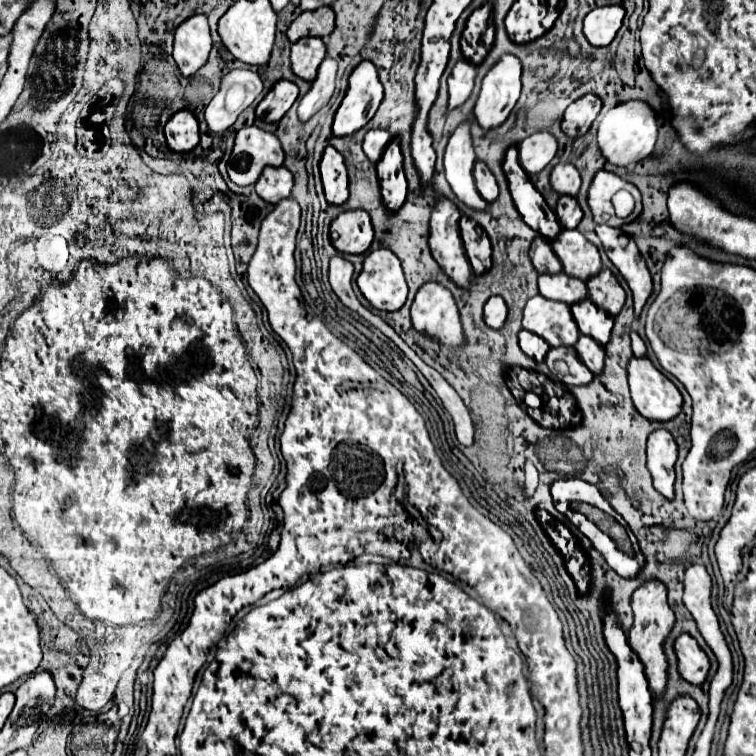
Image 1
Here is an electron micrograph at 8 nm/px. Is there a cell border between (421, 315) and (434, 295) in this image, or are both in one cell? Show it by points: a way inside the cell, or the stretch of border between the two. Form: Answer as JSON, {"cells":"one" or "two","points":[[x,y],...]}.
{"cells":"one","points":[[424,317]]}

